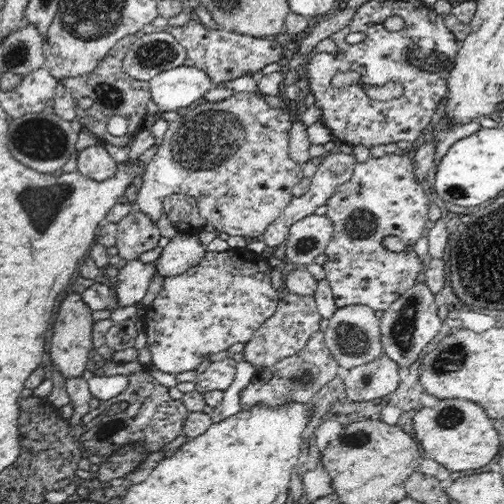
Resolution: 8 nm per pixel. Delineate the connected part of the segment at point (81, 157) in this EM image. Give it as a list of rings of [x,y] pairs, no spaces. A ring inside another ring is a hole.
[[[98,144],[77,152],[77,170],[92,180],[106,180],[116,174],[117,162]]]

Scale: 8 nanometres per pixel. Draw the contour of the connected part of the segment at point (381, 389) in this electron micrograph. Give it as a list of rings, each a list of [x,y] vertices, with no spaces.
[[[385,354],[372,362],[344,370],[345,396],[354,402],[366,402],[392,394],[400,384],[400,367]]]

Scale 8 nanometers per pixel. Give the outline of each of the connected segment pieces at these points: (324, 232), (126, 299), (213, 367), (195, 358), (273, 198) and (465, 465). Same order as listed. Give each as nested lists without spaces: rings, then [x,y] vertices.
[[[316,213],[307,214],[298,222],[290,225],[288,244],[286,244],[285,255],[290,262],[294,262],[300,267],[312,264],[316,256],[323,254],[324,249],[328,246],[333,235],[333,222],[326,215]]]
[[[139,259],[128,261],[114,280],[113,288],[116,291],[118,307],[124,308],[139,303],[156,275],[154,262],[144,264]]]
[[[231,357],[221,361],[212,361],[208,368],[197,376],[195,390],[202,394],[211,390],[224,392],[234,380],[237,363]]]
[[[245,248],[228,249],[225,252],[207,252],[204,258],[180,276],[163,280],[162,287],[142,316],[147,334],[147,348],[151,352],[151,364],[162,372],[177,375],[194,370],[205,358],[228,350],[236,342],[248,342],[264,320],[268,320],[280,302],[278,292],[270,283],[271,267],[261,254]]]
[[[235,92],[234,95],[221,102],[206,102],[204,104],[192,108],[180,116],[175,122],[169,123],[169,128],[164,135],[164,142],[159,145],[157,153],[153,159],[145,164],[145,171],[143,172],[142,187],[138,191],[136,210],[148,215],[150,221],[156,225],[160,216],[163,213],[163,200],[174,193],[185,193],[192,195],[197,201],[199,213],[206,219],[207,224],[212,224],[217,232],[225,232],[228,236],[243,236],[249,240],[256,236],[263,235],[268,228],[268,225],[274,222],[282,213],[283,210],[293,200],[293,188],[305,177],[299,163],[294,162],[289,155],[289,137],[292,128],[291,116],[283,109],[273,108],[266,103],[264,97],[260,93],[251,92]]]
[[[440,399],[432,407],[417,410],[412,420],[415,439],[428,458],[452,472],[474,471],[490,463],[500,453],[502,441],[486,411],[464,399]]]

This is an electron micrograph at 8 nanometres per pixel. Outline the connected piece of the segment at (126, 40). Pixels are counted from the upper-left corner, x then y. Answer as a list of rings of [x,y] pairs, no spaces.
[[[135,35],[124,36],[91,73],[60,80],[71,92],[76,102],[80,98],[90,98],[92,100],[91,107],[86,110],[79,106],[75,108],[76,119],[82,125],[82,128],[90,131],[97,138],[117,147],[126,146],[128,144],[128,136],[121,138],[111,136],[107,132],[109,119],[112,116],[121,116],[128,121],[128,135],[139,133],[144,120],[147,118],[146,104],[148,104],[148,100],[151,97],[149,81],[132,79],[123,69],[123,60],[136,40],[138,39]]]

